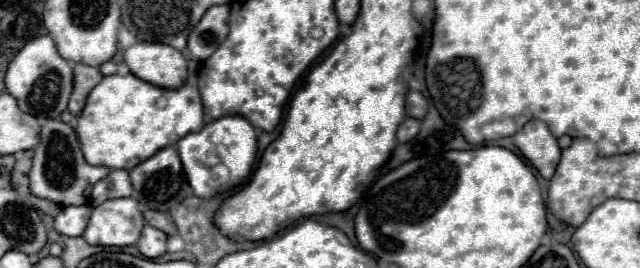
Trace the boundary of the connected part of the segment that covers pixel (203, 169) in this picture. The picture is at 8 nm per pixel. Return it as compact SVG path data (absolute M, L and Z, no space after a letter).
M239 115L221 117L215 121L209 121L201 131L185 135L177 143L177 151L193 193L197 197L211 199L217 193L237 187L249 177L257 157L257 131L247 119Z

